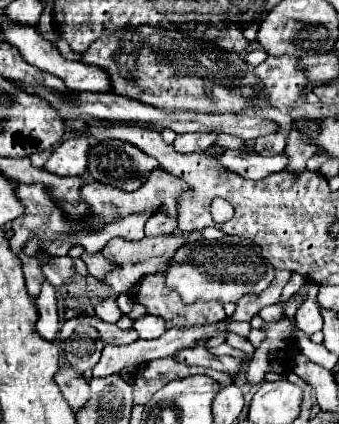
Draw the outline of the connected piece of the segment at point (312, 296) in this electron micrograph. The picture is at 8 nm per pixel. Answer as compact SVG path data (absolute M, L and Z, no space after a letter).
M311 284L308 287L308 294L306 300L298 306L296 310L296 324L302 332L306 334L314 334L322 328L322 312L320 312L320 306L316 302L316 297L319 292L319 286L317 284Z

